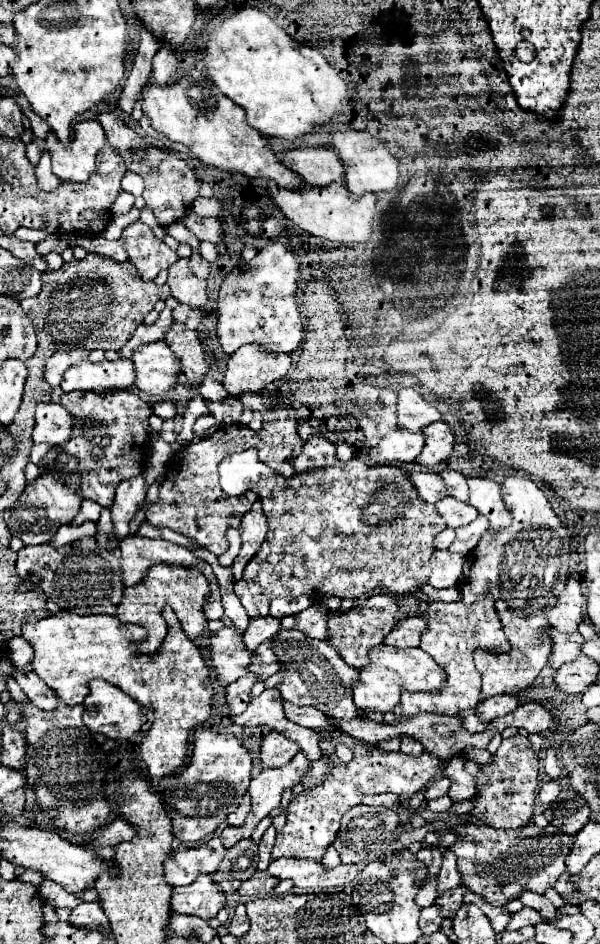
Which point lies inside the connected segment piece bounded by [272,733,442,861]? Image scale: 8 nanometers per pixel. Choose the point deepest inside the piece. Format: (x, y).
(313, 819)

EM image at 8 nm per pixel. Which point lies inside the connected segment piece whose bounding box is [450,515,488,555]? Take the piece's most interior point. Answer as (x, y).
(467, 538)

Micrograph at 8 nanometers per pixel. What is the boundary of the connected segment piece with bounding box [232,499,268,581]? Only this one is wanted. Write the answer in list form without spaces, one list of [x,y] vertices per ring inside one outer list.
[[[258,499],[252,507],[252,511],[248,515],[244,515],[242,525],[240,525],[240,537],[242,537],[242,549],[238,553],[238,557],[232,563],[232,571],[234,571],[234,579],[238,581],[242,577],[242,571],[246,567],[246,563],[254,557],[254,553],[260,549],[260,545],[264,543],[266,537],[266,515],[262,511],[262,501]]]

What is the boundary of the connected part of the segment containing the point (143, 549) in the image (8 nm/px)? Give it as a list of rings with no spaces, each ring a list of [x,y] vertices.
[[[128,535],[120,543],[120,569],[122,583],[136,585],[146,575],[148,567],[156,563],[156,539],[146,539],[140,535]]]

